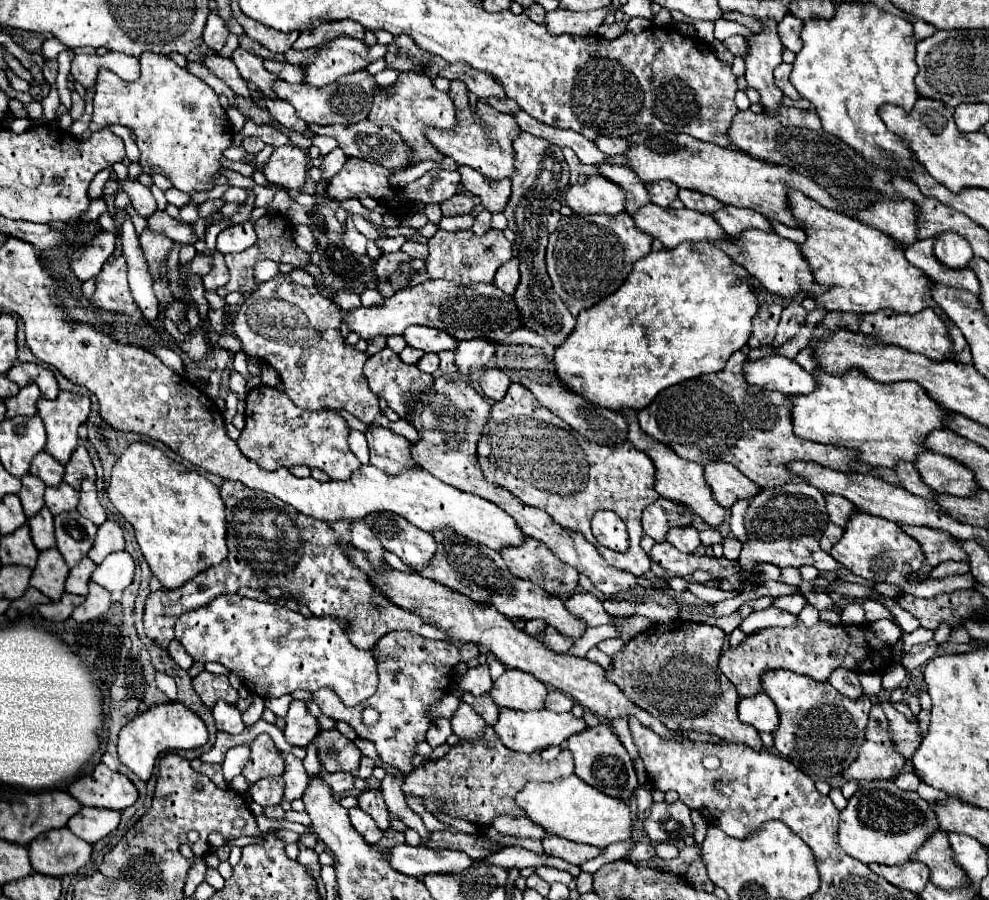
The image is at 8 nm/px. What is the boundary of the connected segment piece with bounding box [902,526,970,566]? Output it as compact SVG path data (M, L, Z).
M902 526L906 534L914 536L914 540L920 542L926 562L930 566L938 566L940 562L946 560L956 560L956 562L968 562L968 554L962 550L962 546L946 532L932 530L932 528L922 528L922 526Z

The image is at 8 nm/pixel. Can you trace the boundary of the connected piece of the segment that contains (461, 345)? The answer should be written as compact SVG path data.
M474 338L470 342L458 342L458 348L456 348L458 372L464 376L470 376L482 370L490 362L494 352L496 352L494 342L482 342L482 338Z

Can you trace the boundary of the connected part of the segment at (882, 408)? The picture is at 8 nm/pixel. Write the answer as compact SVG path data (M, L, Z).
M814 370L818 390L806 396L792 396L794 432L812 442L834 444L860 450L860 460L872 466L896 468L898 462L916 462L918 454L926 452L924 440L932 430L946 428L946 414L940 404L928 398L918 382L880 384L864 378L858 370L842 376L830 376Z

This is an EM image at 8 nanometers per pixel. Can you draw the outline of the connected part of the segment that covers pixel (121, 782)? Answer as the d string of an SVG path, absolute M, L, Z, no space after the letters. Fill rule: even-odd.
M98 764L90 774L78 778L70 786L70 794L82 806L124 810L138 800L136 786L120 772L110 770L106 764Z

